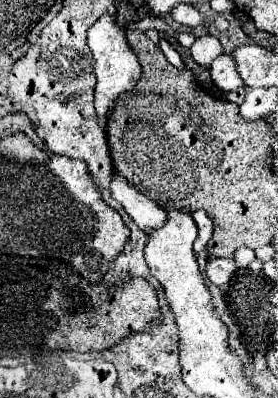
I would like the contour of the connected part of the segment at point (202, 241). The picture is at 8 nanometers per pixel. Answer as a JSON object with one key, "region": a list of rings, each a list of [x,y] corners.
{"region":[[[202,209],[194,211],[192,217],[194,217],[196,225],[198,225],[198,237],[196,237],[196,241],[194,241],[194,253],[200,253],[200,251],[206,247],[206,243],[210,241],[214,227],[212,227],[210,217],[208,217],[206,211],[202,211]]]}

